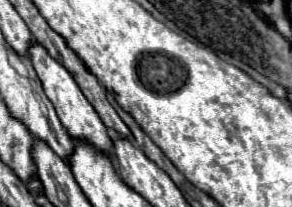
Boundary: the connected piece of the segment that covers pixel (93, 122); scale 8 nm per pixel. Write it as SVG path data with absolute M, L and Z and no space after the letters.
M33 42L33 44L29 46L29 58L31 58L31 62L33 62L33 68L35 68L39 80L43 82L43 88L45 88L47 98L49 98L49 100L53 102L53 106L55 106L57 116L59 116L61 124L65 126L65 130L67 130L75 140L85 138L87 142L91 142L91 144L97 146L99 150L111 154L111 146L113 146L111 136L109 136L105 124L101 122L101 118L97 116L95 108L87 102L87 98L85 98L83 92L79 90L79 86L77 86L75 78L71 76L71 72L69 72L61 62L57 62L55 58L51 58L51 56L47 54L47 50L43 50L43 46L39 46L39 42Z

